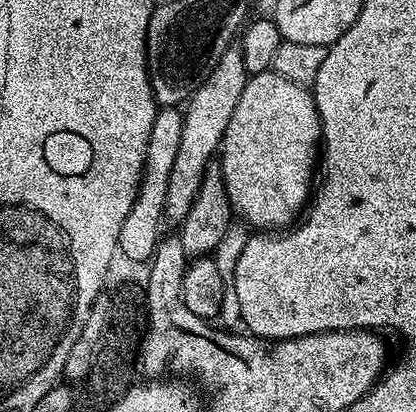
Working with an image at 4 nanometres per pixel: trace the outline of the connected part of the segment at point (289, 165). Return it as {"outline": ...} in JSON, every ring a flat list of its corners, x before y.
{"outline":[[274,70,263,71,262,73,251,76,246,85,246,89,242,89,242,97,238,97,238,105,234,105,234,117,230,117,230,125,226,125,224,140,221,141,218,152,218,166,221,173,224,174,226,193,228,194,228,200,230,201,233,212,239,218,241,215,245,219,241,220,252,229,291,228,301,218,302,212,307,208,310,202,310,196,313,194,314,172,318,167,318,148,321,146,321,143,318,109,316,108,316,102,312,100,311,90,307,86,287,80,286,77,280,76]]}

